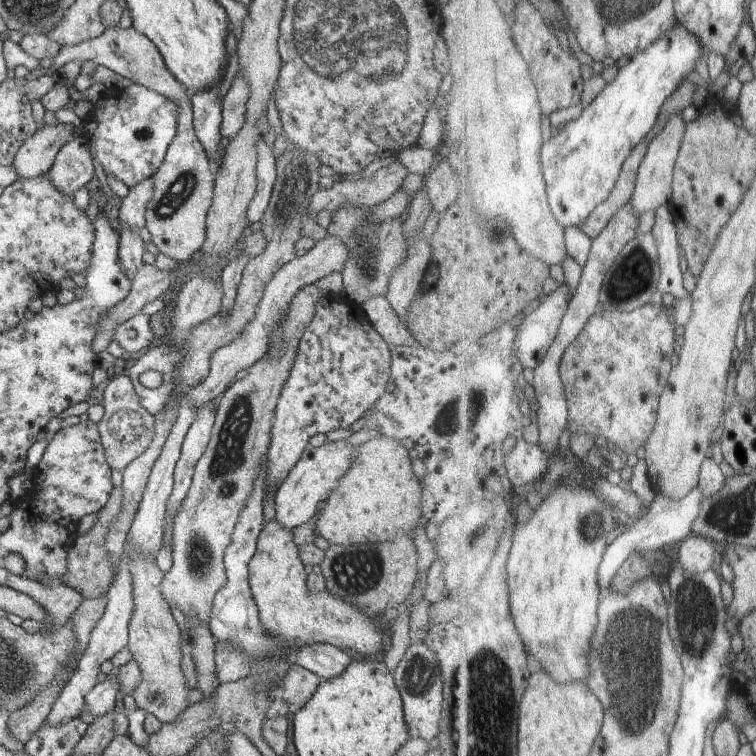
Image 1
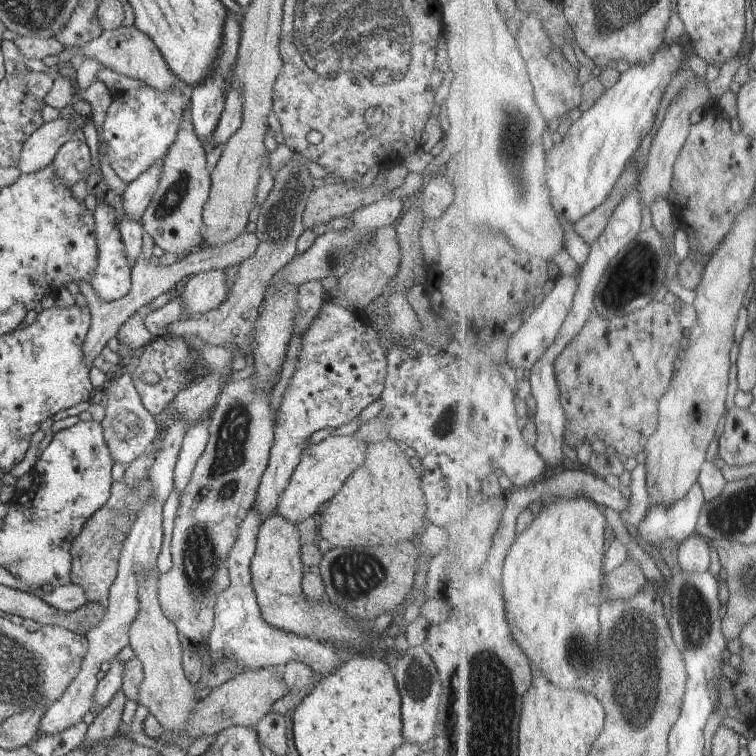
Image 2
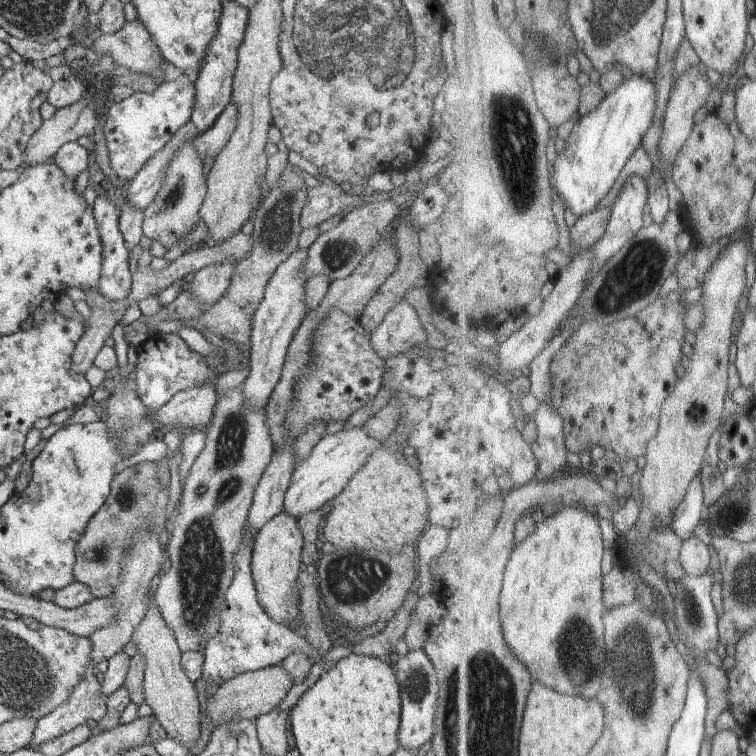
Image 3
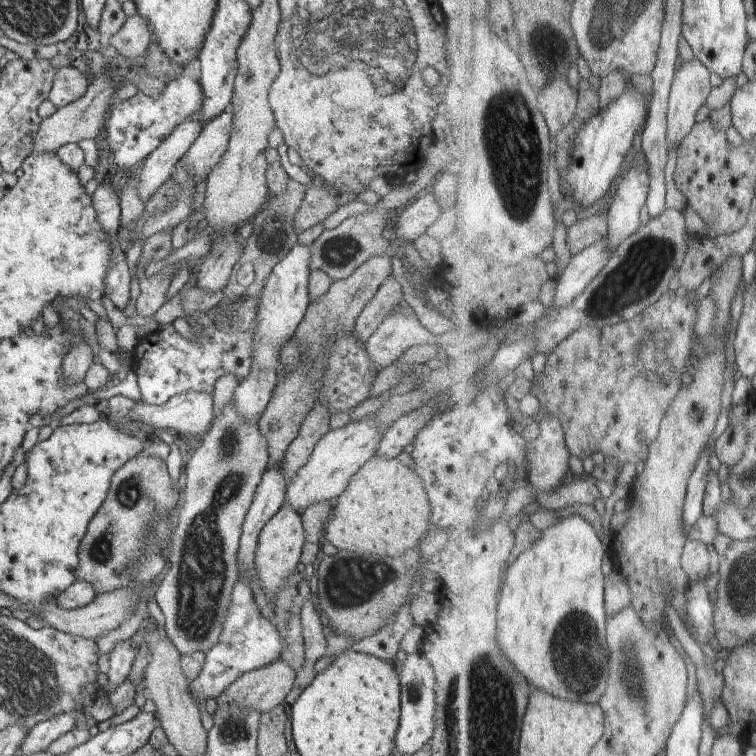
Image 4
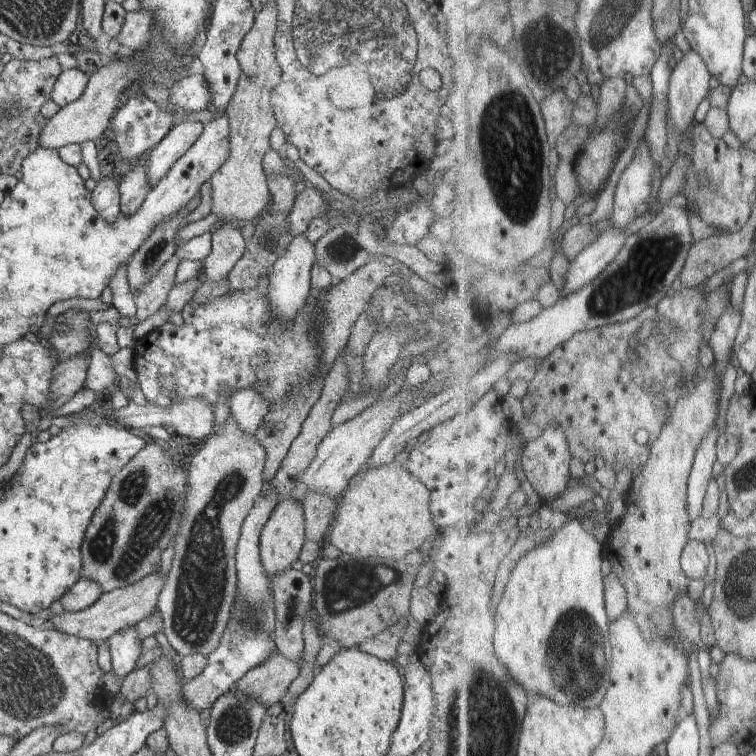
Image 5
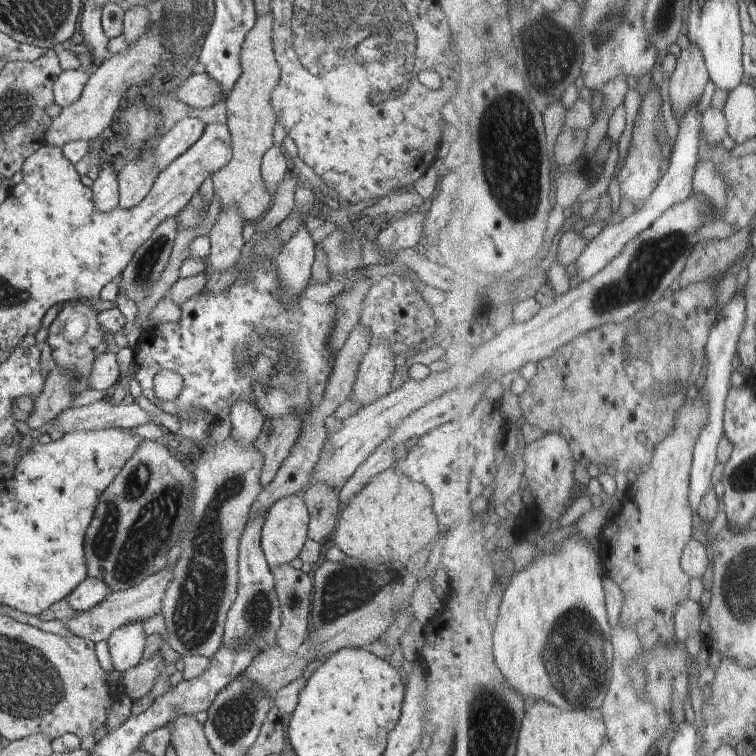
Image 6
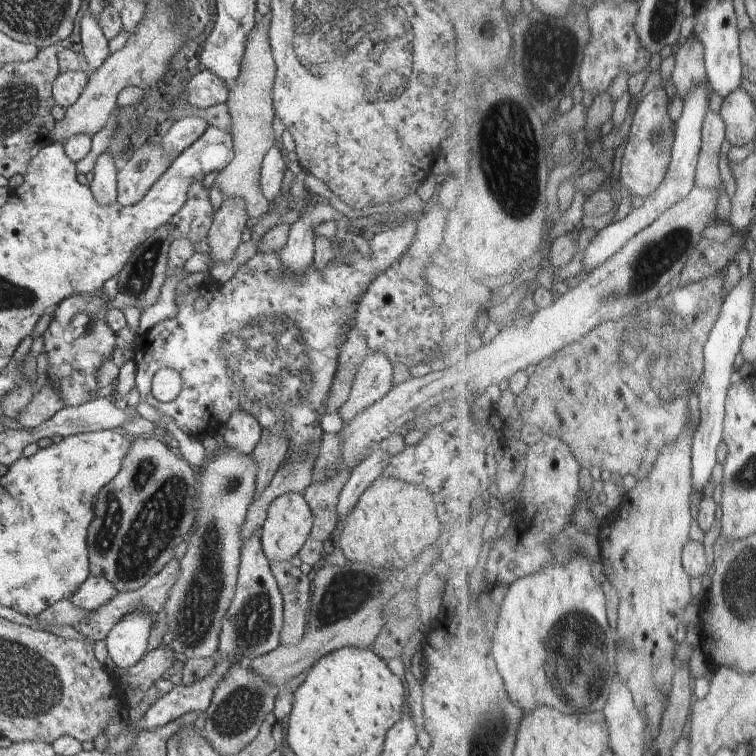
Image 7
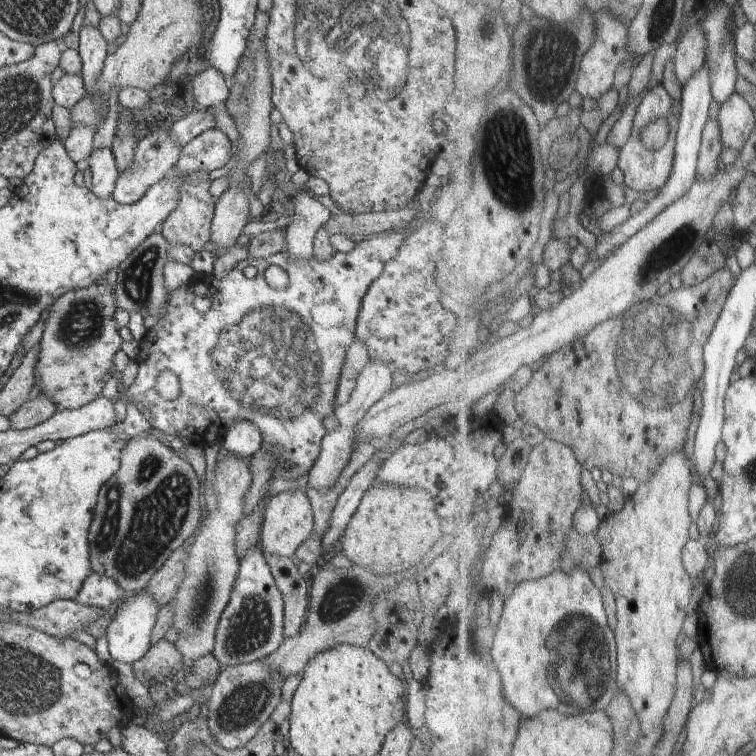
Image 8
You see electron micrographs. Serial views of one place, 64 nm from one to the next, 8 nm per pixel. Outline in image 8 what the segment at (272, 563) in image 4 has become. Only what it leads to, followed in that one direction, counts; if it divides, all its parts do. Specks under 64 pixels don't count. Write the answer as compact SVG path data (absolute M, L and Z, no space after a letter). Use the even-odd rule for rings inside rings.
M292 489L274 495L268 500L264 515L259 540L264 553L292 558L295 550L313 534L313 508L305 489Z

